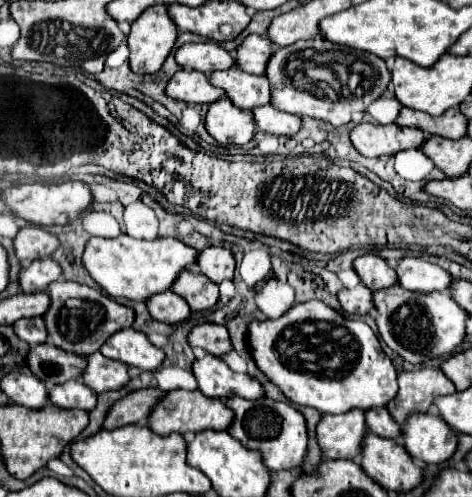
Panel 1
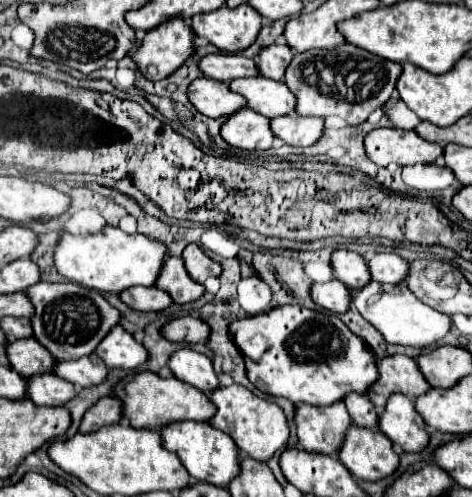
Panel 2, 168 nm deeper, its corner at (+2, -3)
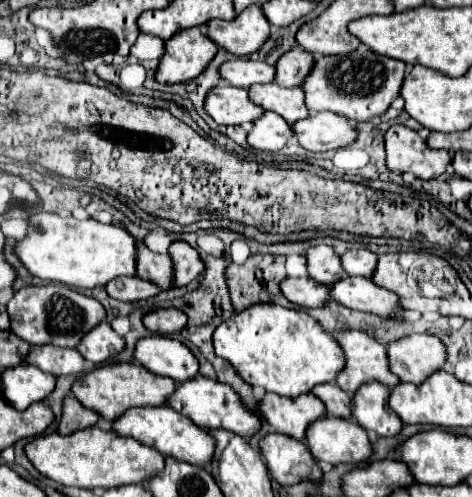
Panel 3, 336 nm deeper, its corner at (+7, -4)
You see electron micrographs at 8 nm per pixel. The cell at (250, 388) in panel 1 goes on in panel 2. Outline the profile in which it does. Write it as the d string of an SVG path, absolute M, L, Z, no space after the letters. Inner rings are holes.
M191 347L177 349L169 357L167 365L171 367L173 377L197 387L203 393L211 393L213 389L217 389L217 375L213 371L211 359Z

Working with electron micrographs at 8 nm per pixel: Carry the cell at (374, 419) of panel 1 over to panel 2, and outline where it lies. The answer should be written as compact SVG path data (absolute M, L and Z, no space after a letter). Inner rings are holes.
M349 393L343 399L351 421L359 427L375 427L377 425L377 409L373 407L373 403L369 403L367 395L357 395L357 393Z

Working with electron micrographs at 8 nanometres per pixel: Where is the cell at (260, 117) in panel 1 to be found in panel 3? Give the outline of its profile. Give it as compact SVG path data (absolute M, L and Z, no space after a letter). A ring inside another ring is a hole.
M318 112L298 120L292 124L292 132L298 144L310 152L336 150L356 140L354 124L344 116L336 116L334 112Z

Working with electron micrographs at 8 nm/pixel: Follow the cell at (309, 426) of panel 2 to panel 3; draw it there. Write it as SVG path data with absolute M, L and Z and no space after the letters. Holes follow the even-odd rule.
M266 394L260 400L260 412L278 434L292 436L300 442L304 442L308 426L314 420L326 416L322 400L314 394L304 394L298 398Z

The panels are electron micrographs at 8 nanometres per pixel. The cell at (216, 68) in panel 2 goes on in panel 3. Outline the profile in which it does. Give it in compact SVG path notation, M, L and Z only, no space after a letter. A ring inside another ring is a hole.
M236 58L236 60L228 60L220 66L220 78L238 88L272 82L272 76L274 76L274 66L270 66L266 62Z

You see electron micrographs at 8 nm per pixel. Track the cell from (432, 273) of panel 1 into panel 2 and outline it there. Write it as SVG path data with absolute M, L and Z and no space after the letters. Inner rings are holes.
M373 253L373 257L365 259L371 279L377 283L401 285L405 283L409 263L403 261L397 253Z

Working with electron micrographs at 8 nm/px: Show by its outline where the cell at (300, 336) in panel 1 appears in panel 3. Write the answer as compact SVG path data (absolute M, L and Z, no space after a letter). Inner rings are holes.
M256 304L222 322L214 332L214 348L220 358L234 364L236 372L246 384L286 398L296 398L300 394L308 394L318 384L334 382L346 366L346 356L338 340L330 336L320 324L316 324L308 312L288 310L276 304Z

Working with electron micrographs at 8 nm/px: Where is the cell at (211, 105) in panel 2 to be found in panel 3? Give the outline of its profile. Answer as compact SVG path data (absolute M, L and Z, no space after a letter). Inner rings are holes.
M220 82L206 94L204 110L218 124L240 124L240 126L252 124L252 120L256 120L256 116L264 112L248 100L248 92L244 88L230 86L226 82Z

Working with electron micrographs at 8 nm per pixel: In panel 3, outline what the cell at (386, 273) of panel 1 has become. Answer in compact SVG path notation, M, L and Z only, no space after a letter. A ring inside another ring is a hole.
M310 246L306 252L306 260L308 260L308 274L310 278L314 278L320 284L336 284L336 280L344 278L346 272L342 268L340 256L336 254L336 250L332 246Z

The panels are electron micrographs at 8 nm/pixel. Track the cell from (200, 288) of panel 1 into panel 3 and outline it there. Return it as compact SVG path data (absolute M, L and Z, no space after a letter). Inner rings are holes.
M138 242L138 262L136 262L136 268L138 268L138 278L156 284L164 292L174 288L174 284L172 284L174 264L172 264L172 258L168 254L156 254L156 252L148 250L146 246L142 246Z

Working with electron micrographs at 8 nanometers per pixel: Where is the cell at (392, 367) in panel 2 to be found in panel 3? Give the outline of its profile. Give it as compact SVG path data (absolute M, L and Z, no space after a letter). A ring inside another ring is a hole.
M356 330L336 332L334 338L340 342L340 346L344 346L346 354L346 368L340 372L340 376L336 376L336 384L344 392L354 396L354 392L358 392L358 388L366 382L380 382L388 388L400 384L400 380L388 368L388 352L380 342Z

